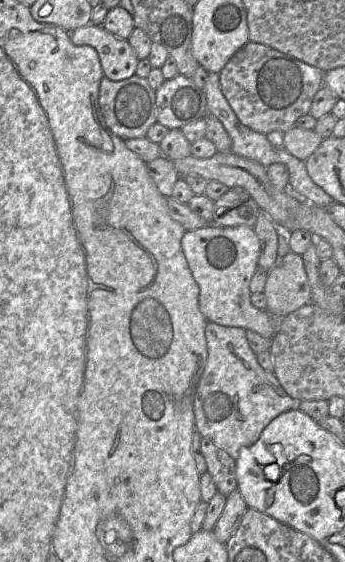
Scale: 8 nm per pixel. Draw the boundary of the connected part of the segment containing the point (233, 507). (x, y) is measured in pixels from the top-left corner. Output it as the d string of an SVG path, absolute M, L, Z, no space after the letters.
M238 489L227 496L225 507L213 529L216 538L221 543L226 544L236 532L247 508L248 506Z

